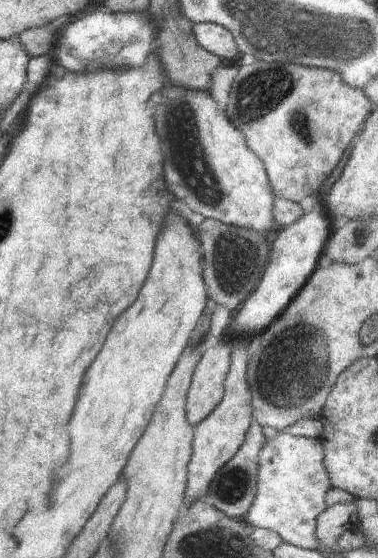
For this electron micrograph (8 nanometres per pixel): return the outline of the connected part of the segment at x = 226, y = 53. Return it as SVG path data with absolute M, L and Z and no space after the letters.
M196 22L192 30L194 37L206 51L217 55L219 59L232 61L236 58L238 46L225 27L212 22Z

